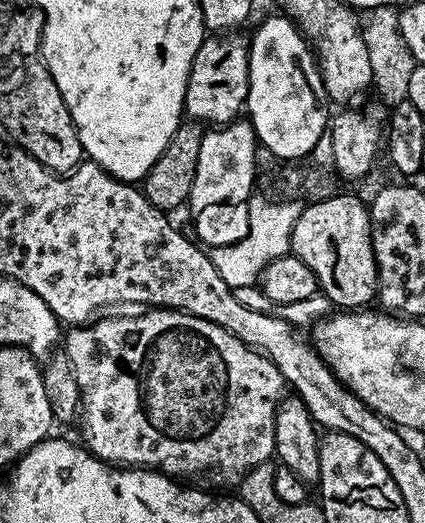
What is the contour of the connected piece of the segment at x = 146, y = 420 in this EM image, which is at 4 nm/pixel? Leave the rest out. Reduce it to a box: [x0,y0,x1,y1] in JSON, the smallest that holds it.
[62,308,286,490]

